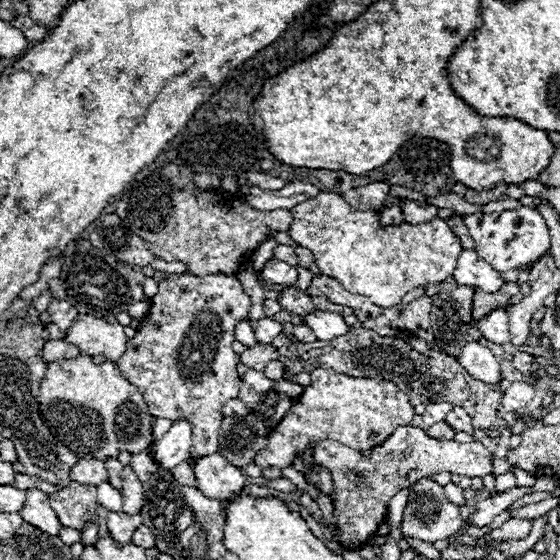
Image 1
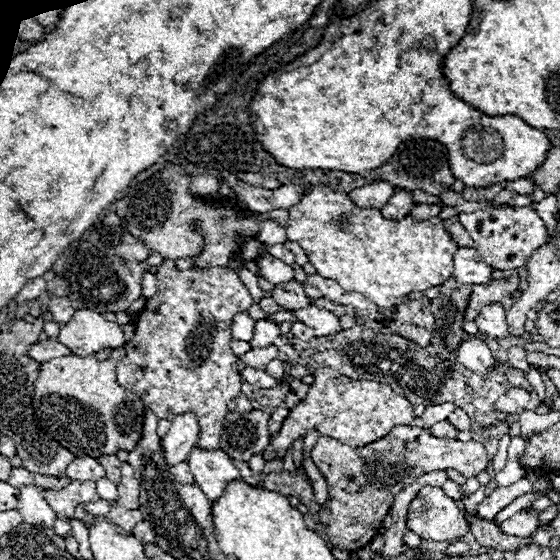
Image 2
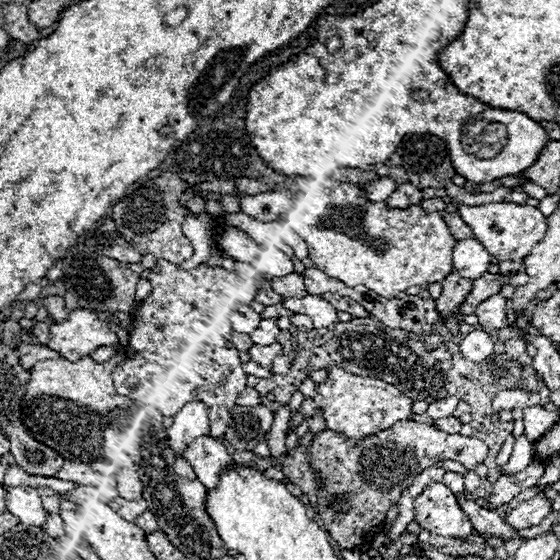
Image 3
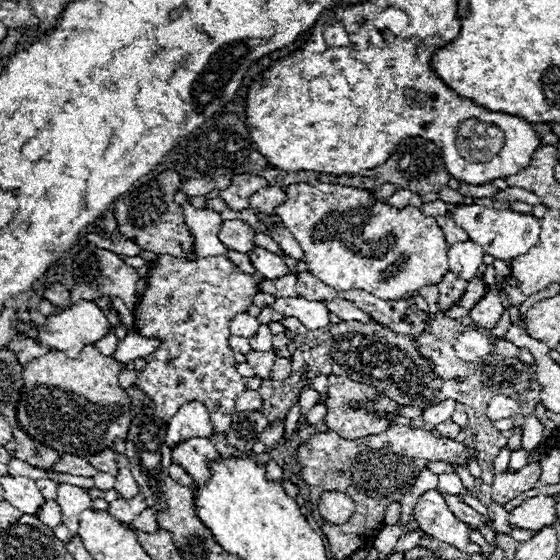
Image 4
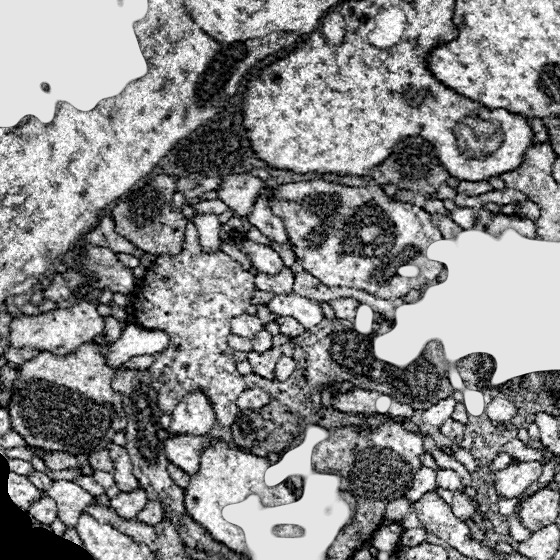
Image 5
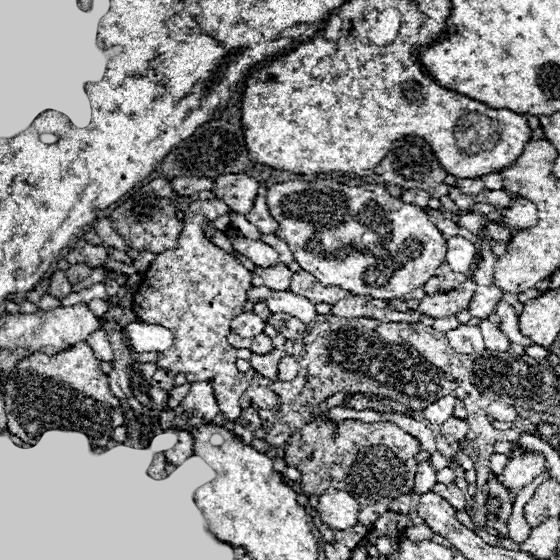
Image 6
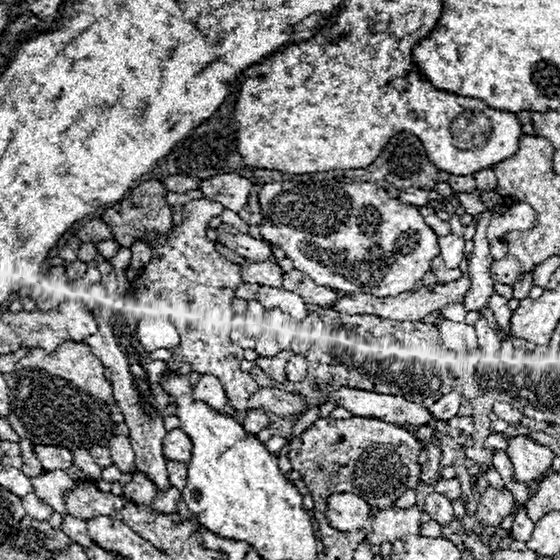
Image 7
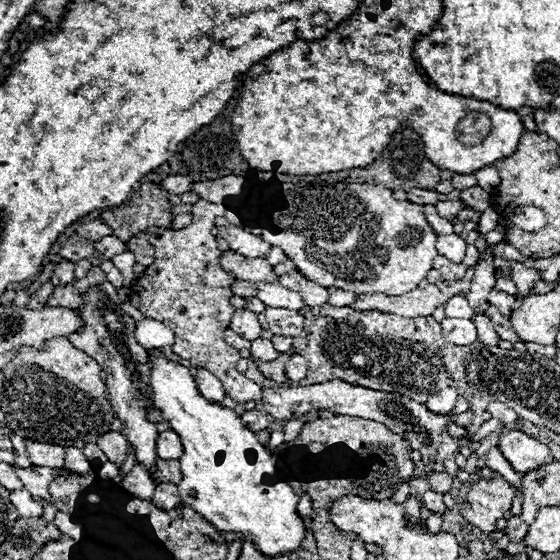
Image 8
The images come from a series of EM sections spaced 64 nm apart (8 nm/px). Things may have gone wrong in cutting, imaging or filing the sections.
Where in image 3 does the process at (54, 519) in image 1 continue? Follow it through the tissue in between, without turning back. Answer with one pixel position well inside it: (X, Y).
(24, 503)

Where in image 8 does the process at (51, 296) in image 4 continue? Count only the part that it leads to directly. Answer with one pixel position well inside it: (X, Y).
(64, 275)

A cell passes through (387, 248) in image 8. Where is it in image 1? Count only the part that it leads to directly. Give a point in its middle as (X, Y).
(384, 264)

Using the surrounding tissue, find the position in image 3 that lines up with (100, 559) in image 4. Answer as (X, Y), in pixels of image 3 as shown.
(103, 554)

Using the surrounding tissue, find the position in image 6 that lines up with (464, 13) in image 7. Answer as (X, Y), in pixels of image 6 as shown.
(468, 14)

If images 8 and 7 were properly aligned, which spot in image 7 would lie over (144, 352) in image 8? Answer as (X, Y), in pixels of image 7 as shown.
(148, 353)

